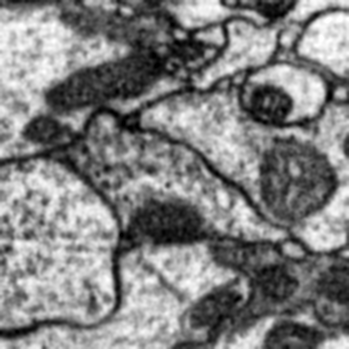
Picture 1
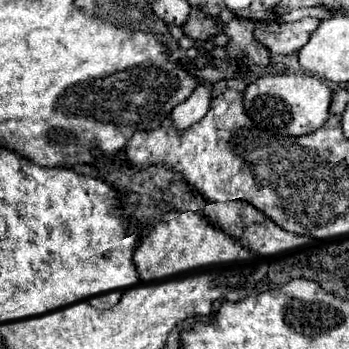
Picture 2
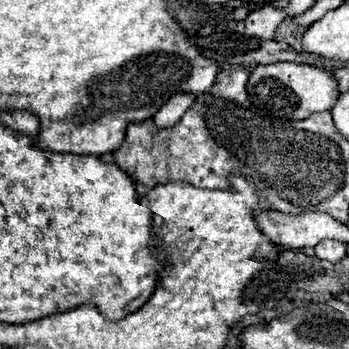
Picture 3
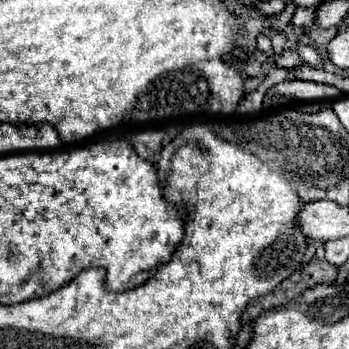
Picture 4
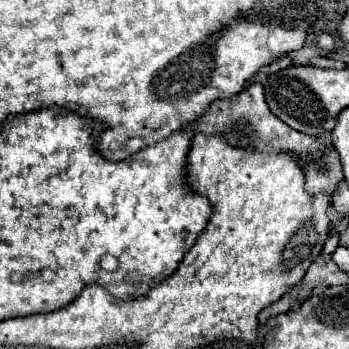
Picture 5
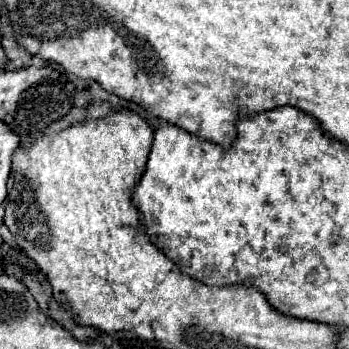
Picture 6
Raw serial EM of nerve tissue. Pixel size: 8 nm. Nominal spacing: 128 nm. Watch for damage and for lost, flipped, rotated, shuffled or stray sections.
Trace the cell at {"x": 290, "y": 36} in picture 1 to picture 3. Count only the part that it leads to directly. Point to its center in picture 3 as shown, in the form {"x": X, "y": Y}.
{"x": 329, "y": 2}

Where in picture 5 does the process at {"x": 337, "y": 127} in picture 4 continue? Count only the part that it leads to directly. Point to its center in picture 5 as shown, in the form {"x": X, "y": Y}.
{"x": 246, "y": 122}

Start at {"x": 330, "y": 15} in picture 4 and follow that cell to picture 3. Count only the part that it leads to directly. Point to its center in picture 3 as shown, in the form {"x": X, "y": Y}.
{"x": 301, "y": 2}

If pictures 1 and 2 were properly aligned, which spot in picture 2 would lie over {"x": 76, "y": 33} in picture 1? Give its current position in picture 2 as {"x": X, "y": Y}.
{"x": 71, "y": 43}

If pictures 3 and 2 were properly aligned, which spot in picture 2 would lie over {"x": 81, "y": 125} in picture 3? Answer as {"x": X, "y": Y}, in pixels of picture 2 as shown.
{"x": 85, "y": 141}

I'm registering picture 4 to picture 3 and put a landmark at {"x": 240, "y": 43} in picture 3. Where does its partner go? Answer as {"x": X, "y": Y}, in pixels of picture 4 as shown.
{"x": 250, "y": 59}

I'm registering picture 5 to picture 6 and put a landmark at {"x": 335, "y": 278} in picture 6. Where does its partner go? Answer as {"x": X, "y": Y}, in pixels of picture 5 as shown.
{"x": 13, "y": 278}

